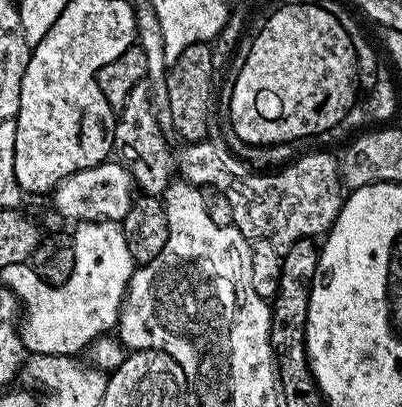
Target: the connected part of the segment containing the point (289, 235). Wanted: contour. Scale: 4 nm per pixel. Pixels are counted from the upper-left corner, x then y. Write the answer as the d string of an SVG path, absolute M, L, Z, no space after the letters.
M306 154L279 174L250 174L246 182L231 181L228 190L234 227L246 238L263 238L277 248L291 246L301 238L325 235L337 220L344 201L340 162L330 154Z

